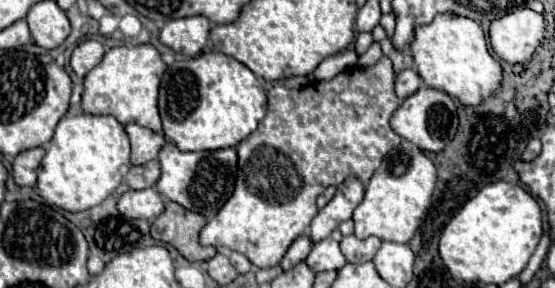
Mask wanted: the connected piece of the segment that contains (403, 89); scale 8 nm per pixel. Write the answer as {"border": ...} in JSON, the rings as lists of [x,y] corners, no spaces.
{"border":[[[403,70],[397,78],[395,78],[395,92],[401,100],[409,98],[411,94],[415,94],[415,90],[419,90],[421,86],[421,78],[415,70]]]}

